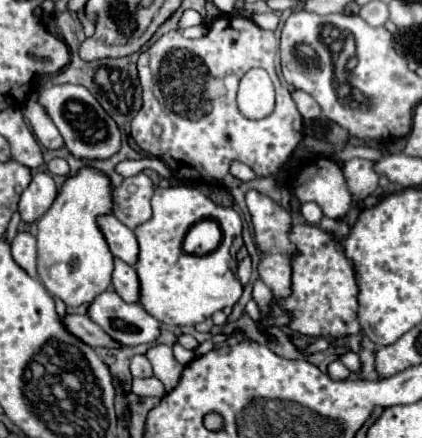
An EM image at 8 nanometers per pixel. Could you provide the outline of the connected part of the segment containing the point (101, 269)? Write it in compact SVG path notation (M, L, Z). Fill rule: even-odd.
M84 167L76 177L68 177L62 191L58 193L54 205L42 215L38 221L38 277L46 291L54 299L62 299L68 307L78 307L78 305L90 305L96 295L108 289L110 277L112 277L112 267L114 267L114 257L106 245L106 239L102 231L96 225L96 217L102 213L112 213L112 187L110 179L92 169Z

